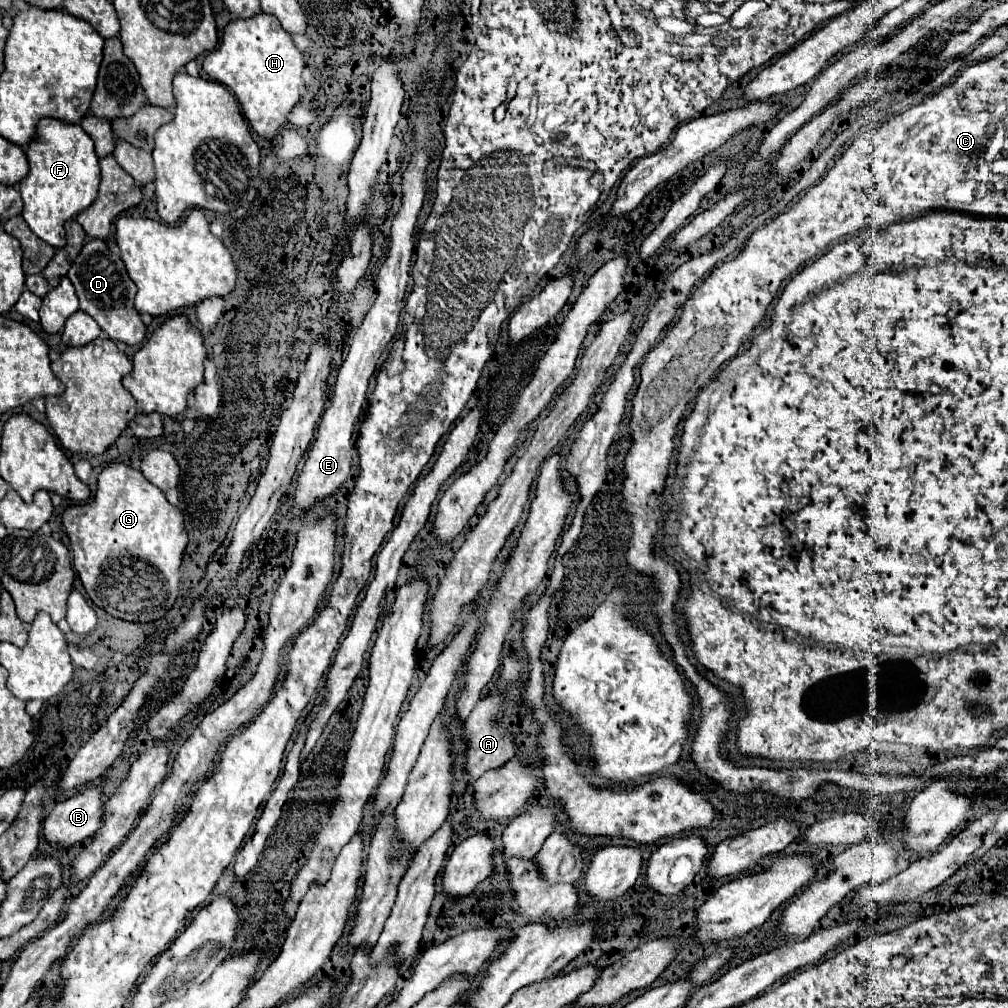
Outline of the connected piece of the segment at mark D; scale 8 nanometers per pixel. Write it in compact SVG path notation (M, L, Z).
M112 238L88 240L82 246L76 260L72 262L72 266L68 270L68 278L76 288L76 294L80 300L80 310L90 314L108 338L112 338L114 342L130 344L130 346L140 344L144 340L146 326L134 308L136 284L128 278L126 268L118 254L118 246L114 244Z

